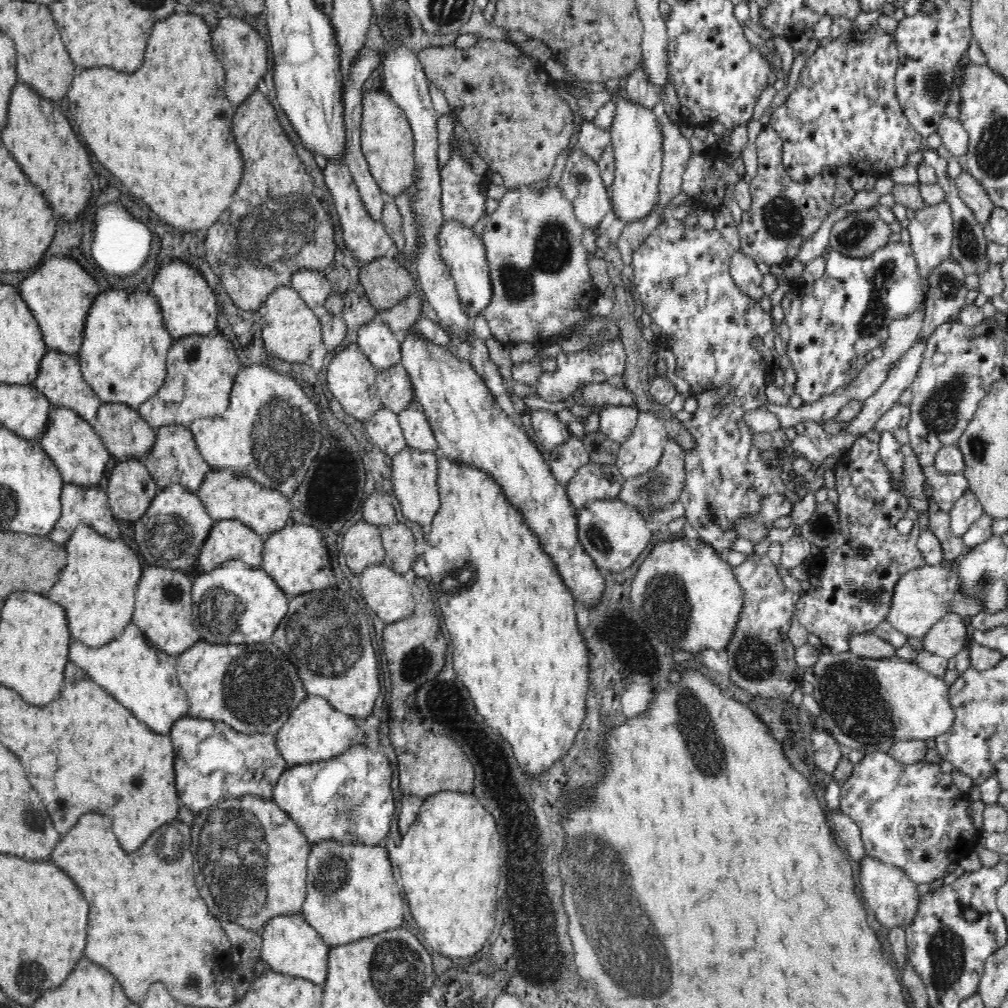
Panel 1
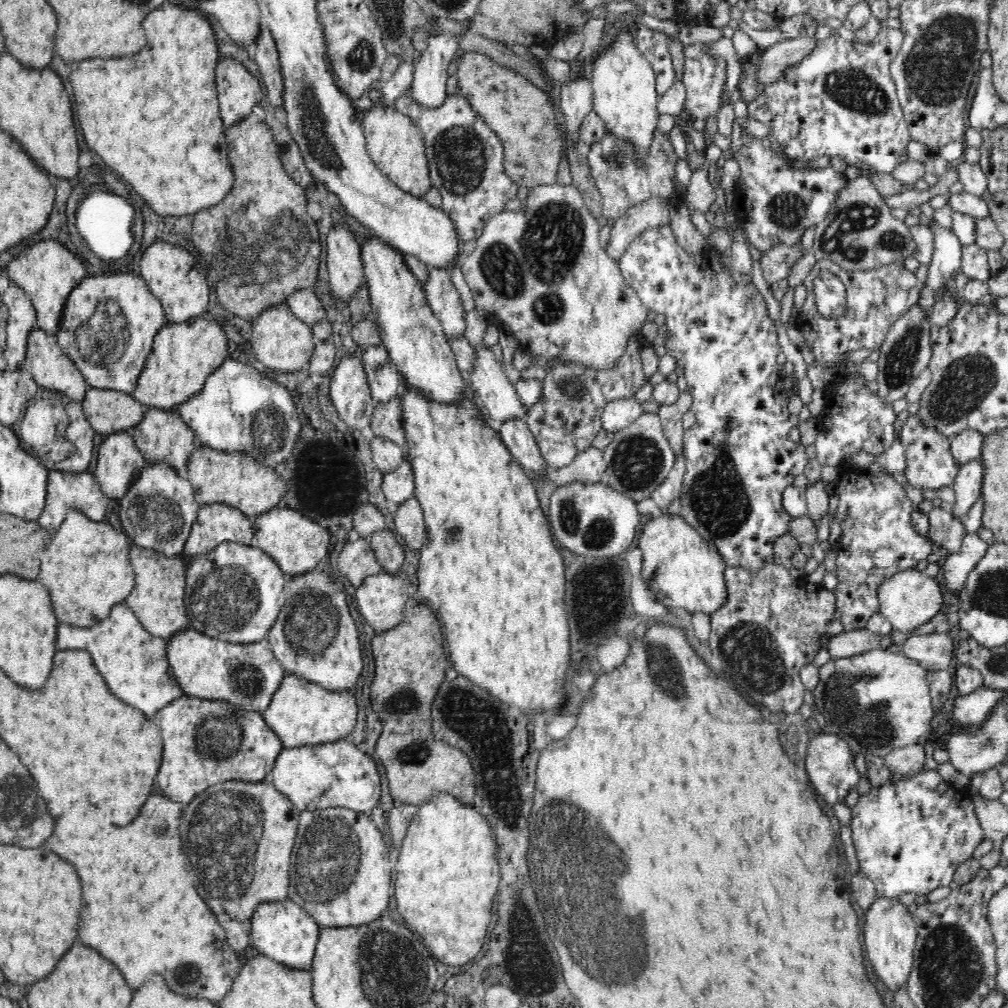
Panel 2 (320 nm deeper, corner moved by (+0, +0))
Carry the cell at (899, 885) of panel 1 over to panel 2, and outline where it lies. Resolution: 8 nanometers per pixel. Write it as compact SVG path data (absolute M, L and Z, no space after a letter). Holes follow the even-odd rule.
M878 896L865 913L864 946L866 946L866 957L868 957L880 982L896 996L895 992L900 987L906 986L913 969L917 927L911 913L898 901L897 897Z

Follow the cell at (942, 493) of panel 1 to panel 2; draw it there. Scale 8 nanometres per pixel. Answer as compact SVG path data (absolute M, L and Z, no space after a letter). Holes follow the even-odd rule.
M910 413L901 427L901 441L905 448L906 468L904 477L912 487L934 491L953 484L958 472L954 457L951 453L951 441L944 437L939 430L927 428L922 420L915 414Z

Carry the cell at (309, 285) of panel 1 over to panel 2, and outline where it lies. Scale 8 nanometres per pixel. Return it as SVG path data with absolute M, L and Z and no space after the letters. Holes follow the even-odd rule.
M311 289L294 291L286 303L294 316L309 327L316 325L326 316L324 305Z

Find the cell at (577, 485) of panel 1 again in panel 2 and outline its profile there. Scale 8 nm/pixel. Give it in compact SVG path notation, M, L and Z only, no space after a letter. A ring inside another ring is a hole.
M590 446L578 453L568 466L552 469L550 478L558 487L579 481L594 483L604 480L605 470L603 451Z

